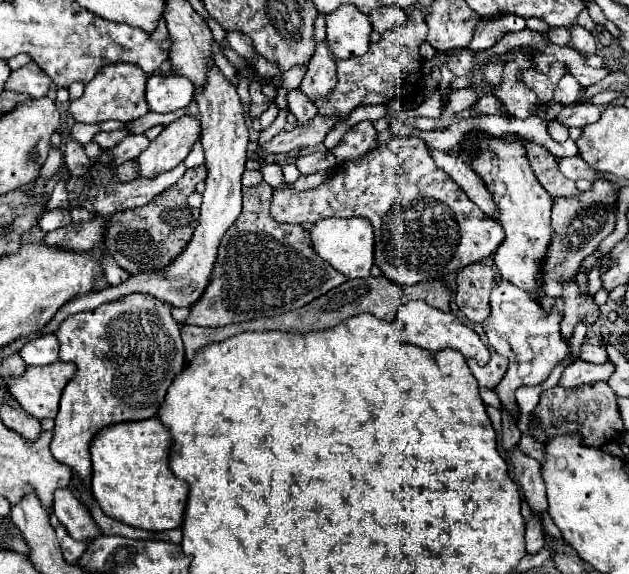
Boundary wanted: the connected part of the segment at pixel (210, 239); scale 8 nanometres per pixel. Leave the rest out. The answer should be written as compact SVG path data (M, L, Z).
M214 66L208 72L206 78L206 86L202 90L202 94L196 94L194 100L198 102L200 114L202 114L202 146L206 152L206 168L208 168L208 178L206 178L206 190L204 190L204 202L200 206L200 222L198 228L194 230L194 236L190 240L190 244L184 248L182 256L178 256L178 260L174 260L174 264L170 264L170 268L166 268L166 272L160 274L142 274L142 276L130 276L124 284L120 286L108 286L106 290L96 290L84 296L78 296L76 300L72 300L70 304L66 304L66 308L62 308L62 312L58 312L58 316L40 332L40 334L48 334L54 332L58 328L58 324L82 310L94 310L104 302L112 302L118 300L126 294L132 292L144 292L144 294L152 294L158 300L164 300L176 308L192 308L206 292L208 284L210 284L210 274L212 268L216 264L218 258L218 246L220 240L224 238L224 234L228 232L228 228L234 224L234 220L238 218L240 210L242 210L242 194L240 194L240 176L244 172L244 164L248 158L248 126L244 120L244 108L240 104L240 98L236 94L236 86L232 86L222 74L220 70Z

